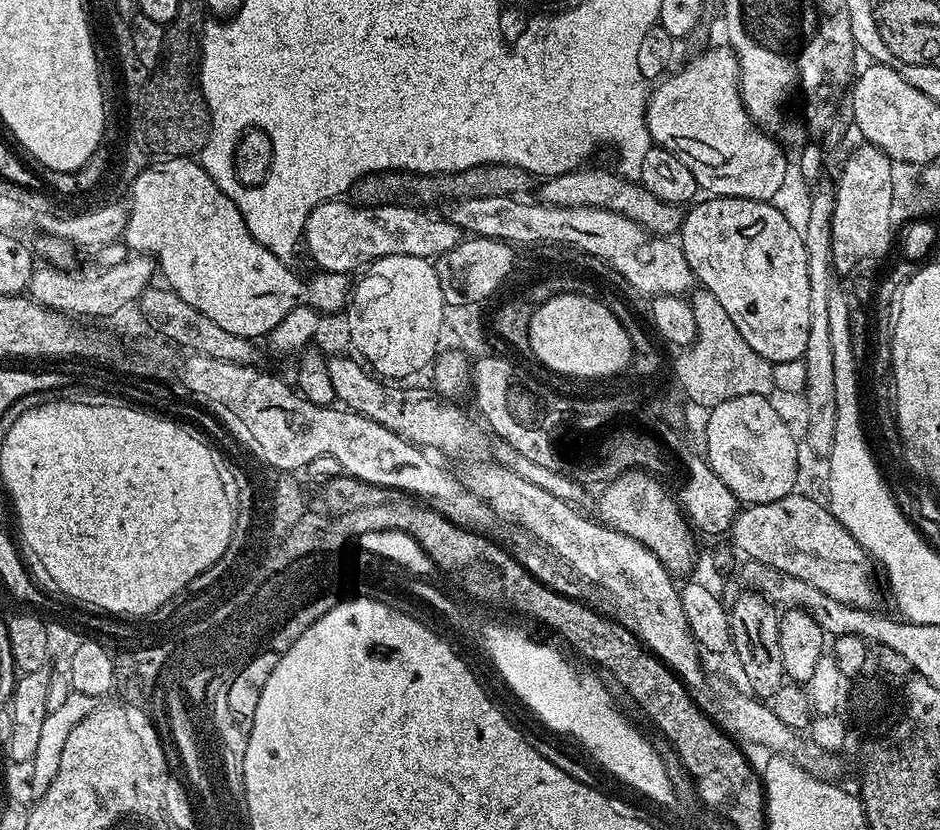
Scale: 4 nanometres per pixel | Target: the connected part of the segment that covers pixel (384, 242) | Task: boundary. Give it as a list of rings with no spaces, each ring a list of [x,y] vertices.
[[[337,198],[327,200],[308,213],[306,226],[302,237],[303,247],[308,247],[317,269],[326,272],[343,272],[352,274],[355,268],[363,269],[373,261],[386,258],[388,255],[414,255],[431,261],[433,258],[446,254],[446,250],[454,250],[466,233],[453,220],[443,215],[431,216],[431,211],[424,208],[407,208],[406,206],[378,206],[377,208],[362,208],[347,199]]]

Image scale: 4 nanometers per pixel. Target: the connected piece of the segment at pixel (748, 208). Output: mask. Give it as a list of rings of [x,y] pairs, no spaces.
[[[737,196],[702,200],[683,213],[678,229],[678,243],[692,267],[693,277],[722,302],[726,314],[730,314],[730,322],[738,326],[738,334],[754,346],[759,356],[771,360],[773,365],[801,359],[810,338],[810,274],[803,235],[770,202],[743,200]]]

